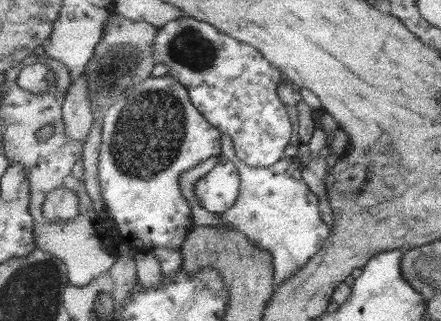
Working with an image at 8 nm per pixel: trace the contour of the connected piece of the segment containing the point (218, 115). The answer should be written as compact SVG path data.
M186 16L169 21L161 27L155 39L154 59L169 67L167 75L175 77L189 89L193 104L205 115L205 118L223 134L233 139L237 156L254 167L268 167L277 164L286 153L286 147L292 139L292 121L288 117L286 104L279 95L279 86L284 77L265 55L248 43L242 43L234 36L220 31L214 24Z

